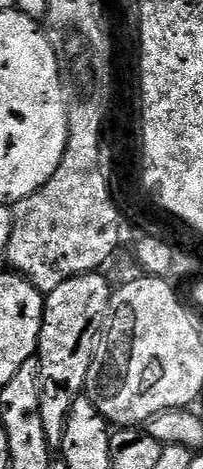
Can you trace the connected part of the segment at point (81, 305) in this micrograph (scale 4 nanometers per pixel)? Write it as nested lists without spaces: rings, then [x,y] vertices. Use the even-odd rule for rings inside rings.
[[[96,272],[73,276],[73,280],[65,280],[65,284],[53,288],[53,292],[45,295],[43,300],[43,323],[37,351],[39,395],[45,440],[53,448],[62,447],[67,416],[87,384],[91,358],[113,293],[113,286],[107,283],[105,275]]]

